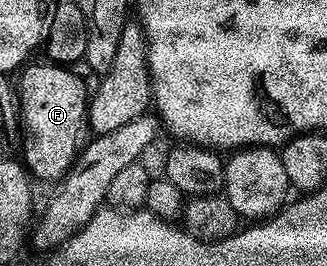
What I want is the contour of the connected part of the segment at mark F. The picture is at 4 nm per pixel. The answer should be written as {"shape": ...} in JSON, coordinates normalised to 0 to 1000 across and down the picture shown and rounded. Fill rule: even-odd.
{"shape":[[[153,229],[98,233],[67,256],[52,297],[52,383],[64,436],[64,492],[76,519],[64,538],[64,598],[86,647],[119,680],[180,680],[214,643],[248,564],[242,519],[254,508],[254,477],[269,474],[266,410],[272,398],[272,327],[254,316],[242,282],[226,282],[220,256]]]}

